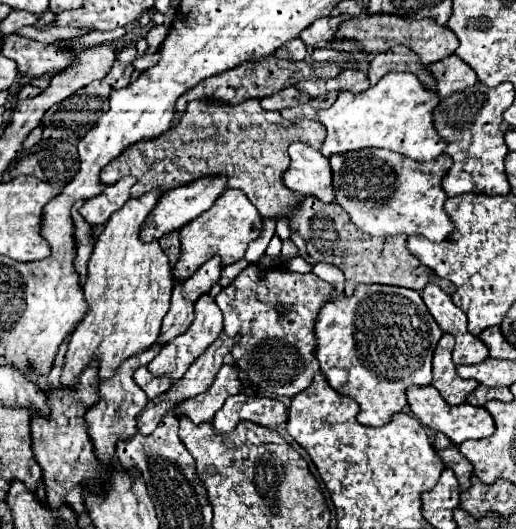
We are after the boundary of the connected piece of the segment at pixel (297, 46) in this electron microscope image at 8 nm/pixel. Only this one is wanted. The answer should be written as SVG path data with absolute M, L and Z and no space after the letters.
M294 38L286 44L282 44L282 48L278 48L278 58L294 58L294 60L304 60L306 58L306 44L300 38Z

